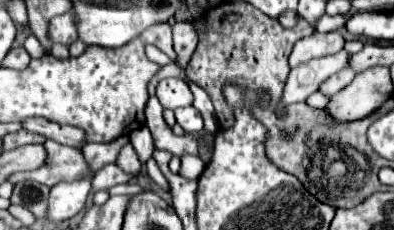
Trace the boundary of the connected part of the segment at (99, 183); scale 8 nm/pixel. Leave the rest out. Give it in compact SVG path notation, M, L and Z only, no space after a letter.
M109 163L109 165L101 167L101 169L95 173L95 177L93 177L93 189L91 189L91 195L89 195L89 199L87 199L87 207L93 205L93 199L91 199L91 197L93 197L93 193L97 193L99 189L109 189L109 187L113 187L113 185L117 185L117 183L129 183L133 177L135 177L135 175L123 171L117 163Z

